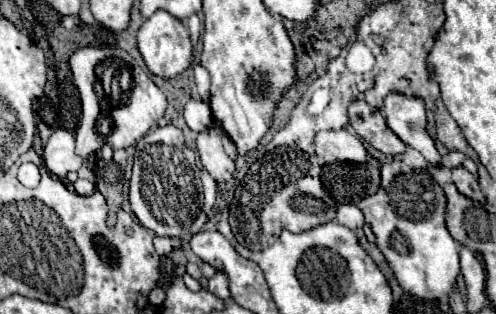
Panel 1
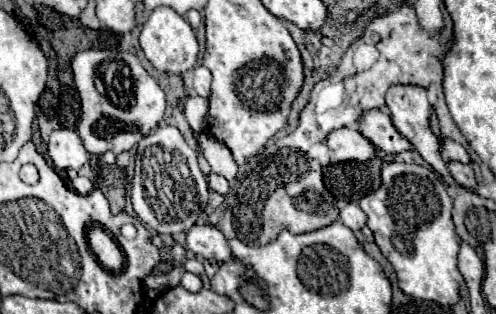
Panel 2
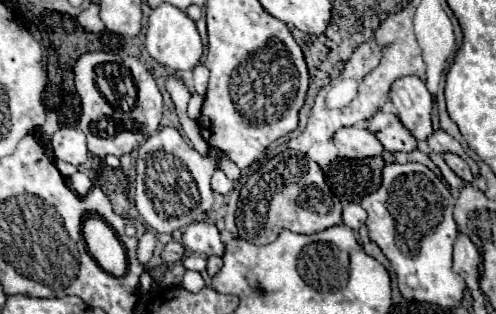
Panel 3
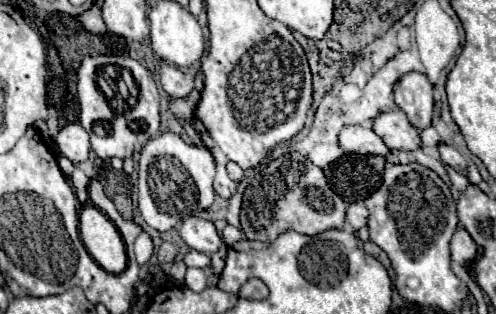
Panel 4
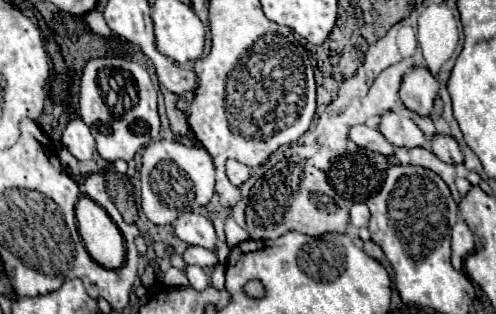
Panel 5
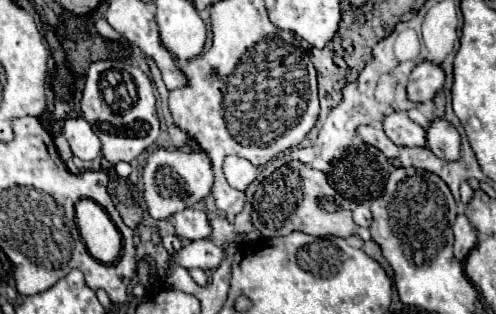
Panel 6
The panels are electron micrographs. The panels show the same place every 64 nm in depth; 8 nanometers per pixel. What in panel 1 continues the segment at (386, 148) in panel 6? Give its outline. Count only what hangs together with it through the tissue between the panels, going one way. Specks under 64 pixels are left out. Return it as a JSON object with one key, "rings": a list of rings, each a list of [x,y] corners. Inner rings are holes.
{"rings":[[[348,130],[318,132],[314,146],[316,146],[316,154],[322,156],[328,164],[338,162],[338,160],[346,160],[346,162],[366,162],[368,160],[364,142]]]}

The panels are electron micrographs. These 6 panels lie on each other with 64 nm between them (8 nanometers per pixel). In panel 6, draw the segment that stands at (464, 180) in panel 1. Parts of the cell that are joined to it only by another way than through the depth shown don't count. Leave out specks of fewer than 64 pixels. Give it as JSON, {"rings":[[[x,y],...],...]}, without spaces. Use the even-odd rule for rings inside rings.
{"rings":[[[434,118],[426,130],[428,148],[442,160],[460,158],[460,134],[446,118]]]}

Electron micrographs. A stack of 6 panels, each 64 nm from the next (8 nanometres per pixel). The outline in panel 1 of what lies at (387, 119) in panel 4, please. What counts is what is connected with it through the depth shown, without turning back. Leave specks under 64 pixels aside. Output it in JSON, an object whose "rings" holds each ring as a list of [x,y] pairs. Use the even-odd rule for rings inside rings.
{"rings":[[[354,102],[348,108],[350,126],[356,134],[384,154],[402,154],[406,144],[388,128],[380,110],[370,108],[366,102]]]}

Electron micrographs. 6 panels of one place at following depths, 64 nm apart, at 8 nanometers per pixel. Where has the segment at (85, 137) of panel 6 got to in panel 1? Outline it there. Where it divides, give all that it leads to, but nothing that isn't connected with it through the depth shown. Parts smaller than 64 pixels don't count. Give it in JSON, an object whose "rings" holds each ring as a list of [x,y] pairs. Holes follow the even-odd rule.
{"rings":[[[64,128],[54,130],[50,140],[46,142],[46,146],[44,146],[44,162],[46,162],[46,168],[54,176],[64,178],[70,170],[76,172],[84,164],[84,158],[76,154],[74,142],[76,142],[74,134],[70,134]]]}

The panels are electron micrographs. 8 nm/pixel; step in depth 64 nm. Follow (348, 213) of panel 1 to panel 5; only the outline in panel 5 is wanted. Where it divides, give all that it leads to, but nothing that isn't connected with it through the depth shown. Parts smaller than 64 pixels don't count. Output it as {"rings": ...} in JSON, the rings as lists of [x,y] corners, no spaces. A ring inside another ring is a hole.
{"rings":[[[354,204],[352,210],[350,210],[350,218],[352,218],[352,224],[356,228],[362,228],[362,226],[368,226],[368,220],[370,220],[370,210],[366,204]]]}

